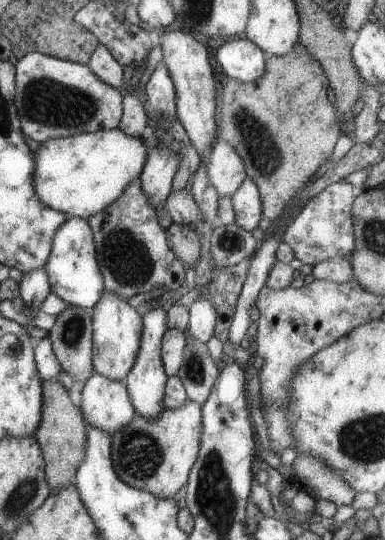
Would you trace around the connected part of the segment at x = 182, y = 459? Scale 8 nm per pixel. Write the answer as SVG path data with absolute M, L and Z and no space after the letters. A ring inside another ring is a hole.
M186 400L178 409L164 409L150 422L142 416L135 416L132 421L116 430L111 436L111 460L116 475L130 487L144 490L160 499L171 498L186 483L191 465L197 456L200 443L201 405Z

